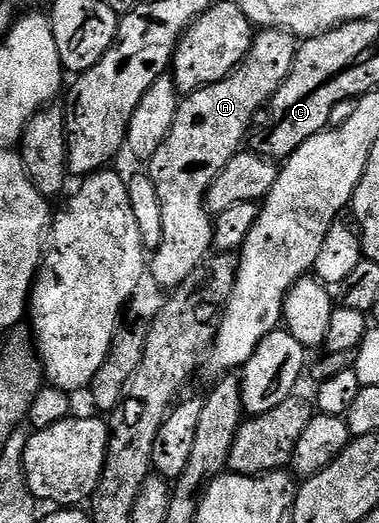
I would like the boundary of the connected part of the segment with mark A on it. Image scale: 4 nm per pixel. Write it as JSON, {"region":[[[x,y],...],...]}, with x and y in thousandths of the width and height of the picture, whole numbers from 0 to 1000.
{"region":[[[691,55],[673,61],[660,103],[607,145],[536,170],[520,170],[472,199],[443,266],[391,310],[391,335],[412,358],[412,373],[422,373],[422,403],[433,409],[433,457],[422,457],[422,472],[404,478],[393,493],[391,522],[393,528],[406,528],[409,541],[438,553],[435,556],[470,553],[475,541],[485,541],[485,533],[496,533],[496,526],[507,526],[507,518],[517,518],[517,511],[528,511],[528,503],[557,489],[565,426],[554,402],[544,398],[544,367],[570,335],[580,335],[580,327],[591,327],[596,314],[641,283],[639,268],[646,266],[670,222],[710,203],[749,151],[760,151],[786,88],[789,80],[776,65],[757,63],[752,55]]]}

